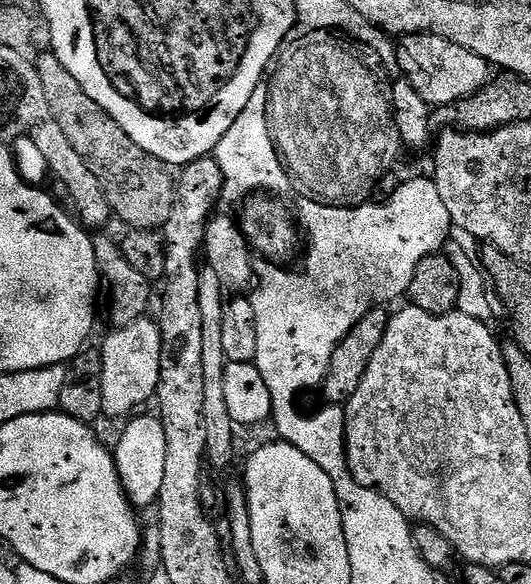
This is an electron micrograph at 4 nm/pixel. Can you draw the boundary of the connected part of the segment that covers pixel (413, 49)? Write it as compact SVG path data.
M408 34L397 43L397 69L401 77L424 96L431 108L453 106L465 98L471 98L477 90L483 90L492 77L492 67L476 52L460 48L435 34Z

